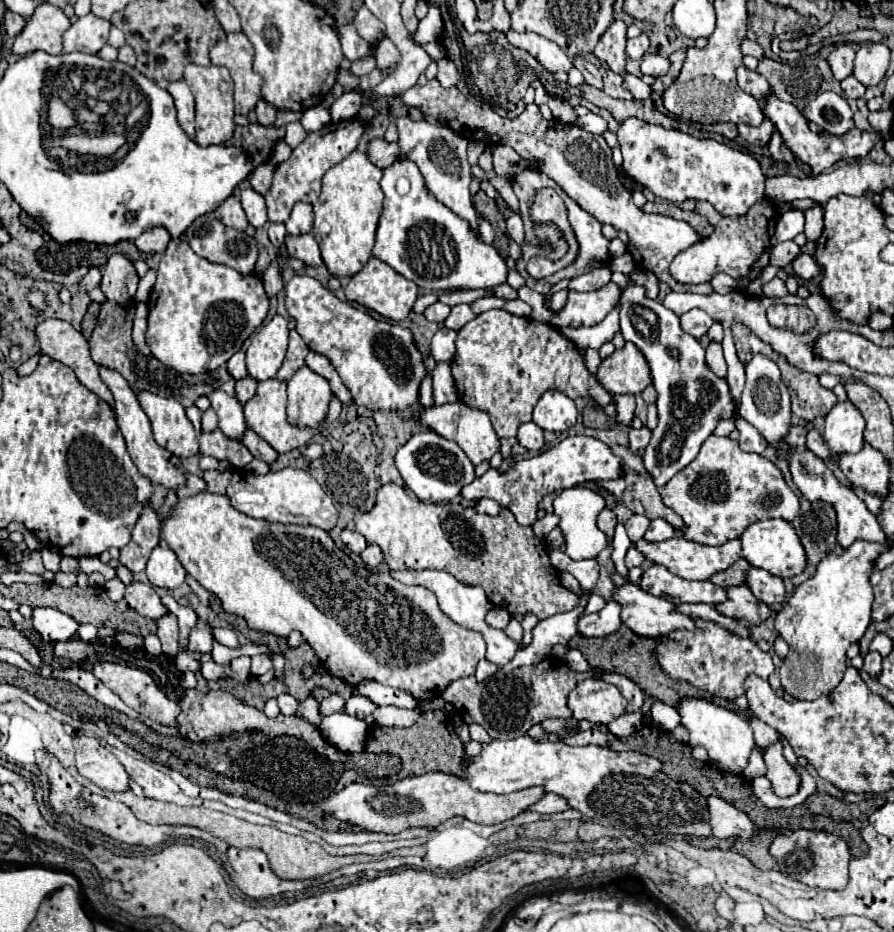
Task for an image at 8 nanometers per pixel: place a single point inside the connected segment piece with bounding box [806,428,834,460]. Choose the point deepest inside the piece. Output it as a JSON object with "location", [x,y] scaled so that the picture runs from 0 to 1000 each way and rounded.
{"location":[911,475]}

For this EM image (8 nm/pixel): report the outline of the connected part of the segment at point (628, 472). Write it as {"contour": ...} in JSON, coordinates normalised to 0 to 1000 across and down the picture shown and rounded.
{"contour":[[[687,479],[685,483],[698,496],[698,511],[691,515],[678,515],[669,519],[685,528],[691,536],[696,536],[698,543],[705,545],[709,552],[720,552],[725,556],[743,556],[756,569],[765,569],[765,558],[740,539],[736,524],[732,521],[727,509],[718,498],[718,491],[705,487],[705,483],[698,479]]]}

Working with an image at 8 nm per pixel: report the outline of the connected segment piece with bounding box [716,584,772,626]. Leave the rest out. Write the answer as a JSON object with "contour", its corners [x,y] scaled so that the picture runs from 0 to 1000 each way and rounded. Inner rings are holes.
{"contour":[[[834,627],[814,631],[814,644],[808,648],[801,648],[801,655],[821,665],[832,665],[839,672],[852,670],[864,659],[864,652],[859,648],[846,644],[846,639],[841,637],[841,633]]]}

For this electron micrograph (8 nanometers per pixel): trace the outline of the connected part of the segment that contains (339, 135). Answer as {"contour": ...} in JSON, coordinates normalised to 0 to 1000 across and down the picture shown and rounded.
{"contour":[[[391,127],[391,129],[376,131],[376,133],[367,133],[358,142],[347,142],[342,146],[342,150],[331,161],[327,161],[324,170],[320,174],[315,174],[306,185],[304,202],[298,208],[300,236],[302,238],[320,238],[327,227],[327,221],[336,215],[351,219],[356,215],[356,208],[360,202],[360,189],[374,176],[383,174],[400,157],[400,150],[409,139],[412,139],[412,135],[405,129]]]}

